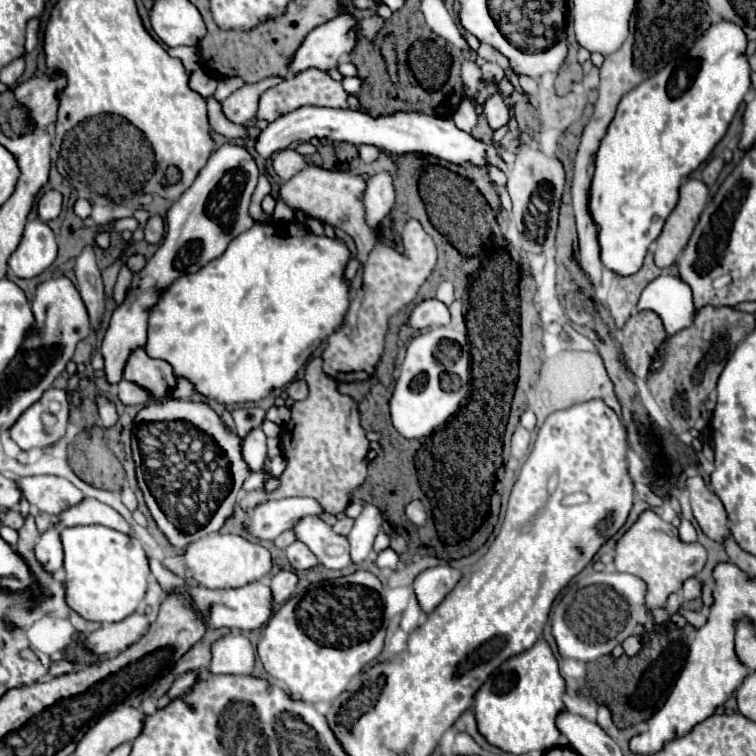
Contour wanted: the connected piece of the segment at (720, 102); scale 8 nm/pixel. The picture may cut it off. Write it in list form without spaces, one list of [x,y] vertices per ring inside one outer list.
[[[718,22],[718,24],[710,26],[710,30],[694,44],[694,48],[688,52],[688,56],[680,64],[670,64],[670,66],[662,68],[658,74],[654,74],[646,82],[642,82],[634,90],[630,90],[630,94],[626,94],[622,98],[622,102],[618,104],[616,116],[612,118],[612,122],[608,126],[608,132],[606,132],[604,140],[600,142],[598,152],[596,152],[596,170],[594,170],[594,178],[592,178],[592,186],[590,186],[590,198],[588,198],[588,210],[592,214],[592,220],[594,220],[596,228],[598,228],[600,260],[602,260],[602,266],[606,270],[610,270],[616,276],[624,278],[624,276],[636,274],[642,268],[642,260],[644,260],[644,256],[648,252],[648,246],[660,236],[660,232],[662,232],[662,228],[666,224],[666,218],[670,216],[670,212],[674,210],[674,206],[678,202],[678,188],[680,188],[682,178],[688,176],[692,170],[696,170],[710,156],[714,146],[726,134],[728,124],[732,122],[732,118],[734,118],[740,102],[744,100],[746,92],[750,90],[750,66],[748,66],[748,60],[746,60],[744,52],[746,52],[746,36],[742,34],[742,30],[738,30],[738,26],[734,26],[732,22]]]

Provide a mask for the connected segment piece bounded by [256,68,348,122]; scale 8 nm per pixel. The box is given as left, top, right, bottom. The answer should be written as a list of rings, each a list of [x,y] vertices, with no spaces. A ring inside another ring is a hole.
[[[308,68],[300,74],[294,74],[292,78],[282,80],[280,84],[268,88],[260,96],[260,106],[258,106],[258,118],[264,118],[268,122],[276,120],[282,114],[288,114],[300,106],[330,106],[330,108],[348,108],[348,94],[344,92],[342,84],[332,80],[328,72],[318,70],[318,68]]]

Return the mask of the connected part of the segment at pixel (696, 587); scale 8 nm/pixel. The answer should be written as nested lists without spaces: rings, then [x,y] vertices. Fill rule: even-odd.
[[[688,578],[682,588],[680,588],[680,594],[684,596],[684,600],[694,600],[700,596],[700,582],[696,578]]]

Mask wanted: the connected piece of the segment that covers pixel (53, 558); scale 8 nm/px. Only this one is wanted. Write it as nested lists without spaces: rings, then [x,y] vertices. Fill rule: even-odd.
[[[48,530],[40,536],[36,544],[36,560],[48,574],[54,574],[62,568],[62,542],[58,538],[58,530]]]

